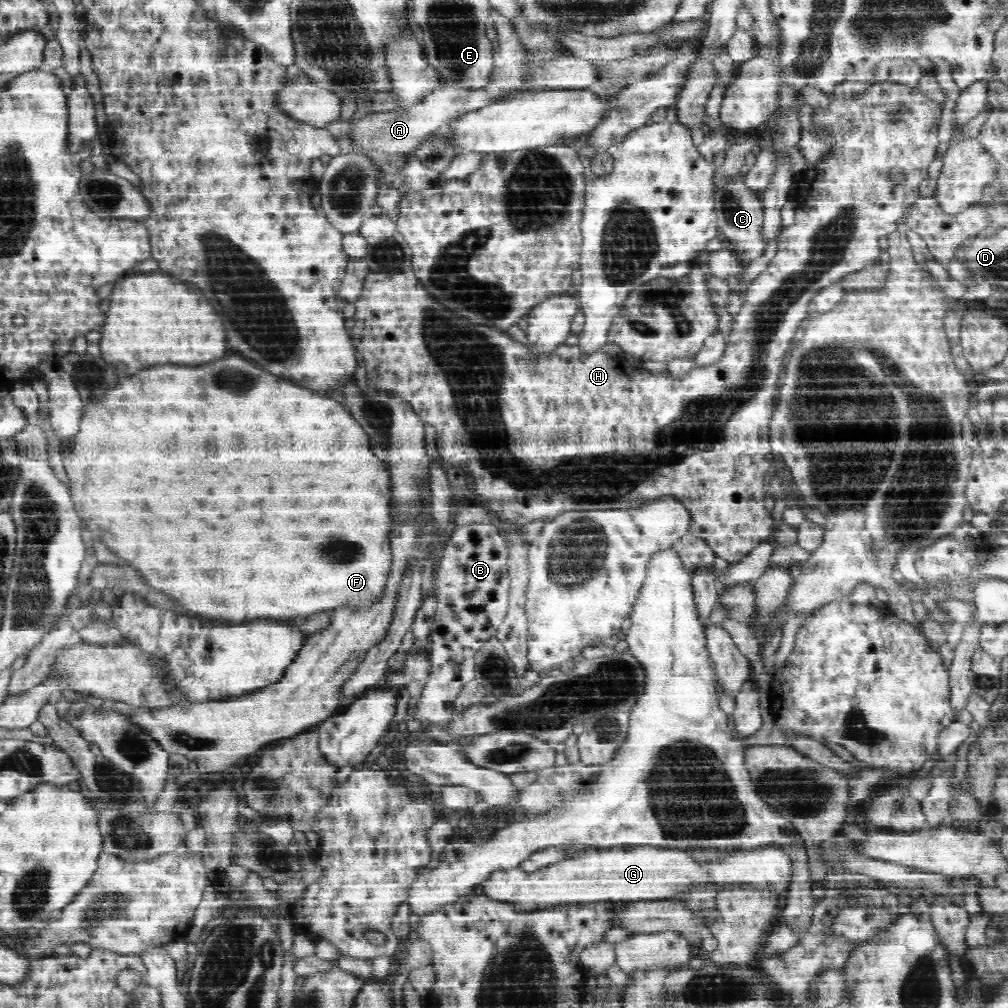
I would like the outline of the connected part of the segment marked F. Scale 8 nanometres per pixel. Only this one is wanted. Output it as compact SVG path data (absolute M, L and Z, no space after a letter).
M228 356L212 364L188 368L188 366L164 366L150 368L140 376L134 376L114 388L102 404L85 407L81 416L80 432L74 436L74 444L63 465L70 474L70 492L78 514L86 518L92 530L100 532L106 544L114 544L136 568L144 572L148 582L160 590L166 590L186 608L196 612L226 616L232 620L252 620L260 616L268 618L294 618L316 612L328 612L336 608L356 611L368 609L382 603L391 580L394 551L392 551L392 530L394 530L394 482L390 464L376 458L370 450L370 436L362 428L350 410L316 392L304 388L292 380L280 378L264 370L248 358Z

